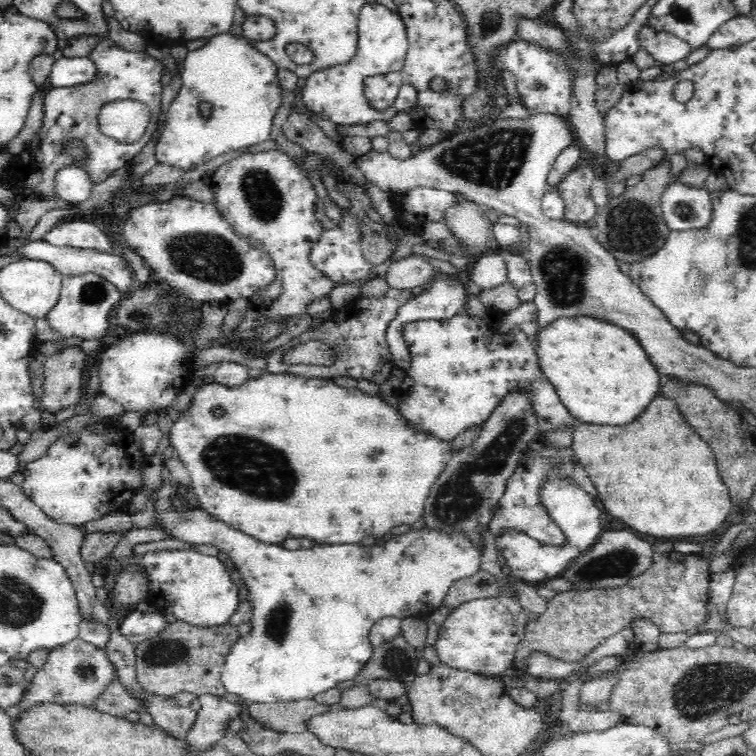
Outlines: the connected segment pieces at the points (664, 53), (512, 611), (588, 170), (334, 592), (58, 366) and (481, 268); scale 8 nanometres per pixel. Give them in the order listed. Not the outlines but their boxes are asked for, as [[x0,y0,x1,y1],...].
[[638,24,694,65],[434,592,529,677],[556,164,597,223],[156,497,482,705],[41,346,88,413],[470,251,508,290]]

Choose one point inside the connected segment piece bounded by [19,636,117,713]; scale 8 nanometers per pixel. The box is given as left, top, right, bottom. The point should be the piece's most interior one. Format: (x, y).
(78, 673)

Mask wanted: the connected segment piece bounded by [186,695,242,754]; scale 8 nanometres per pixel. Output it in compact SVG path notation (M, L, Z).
M200 695L202 708L198 710L196 722L186 735L190 753L203 753L224 737L229 723L241 714L242 706L213 695Z

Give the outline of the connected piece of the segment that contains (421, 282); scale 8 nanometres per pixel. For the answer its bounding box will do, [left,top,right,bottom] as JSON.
[385,254,435,289]

